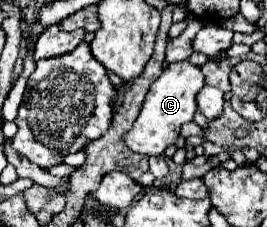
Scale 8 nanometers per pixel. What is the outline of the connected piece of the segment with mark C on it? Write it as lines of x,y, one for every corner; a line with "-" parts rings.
189,60
169,64
163,74
151,84
149,94
143,102
139,118
133,122
131,130
125,136
125,144
139,154
159,156
165,152
167,146
175,144
179,138
179,130
185,122
191,122
197,112
197,94
205,86
205,76
199,66
191,64

